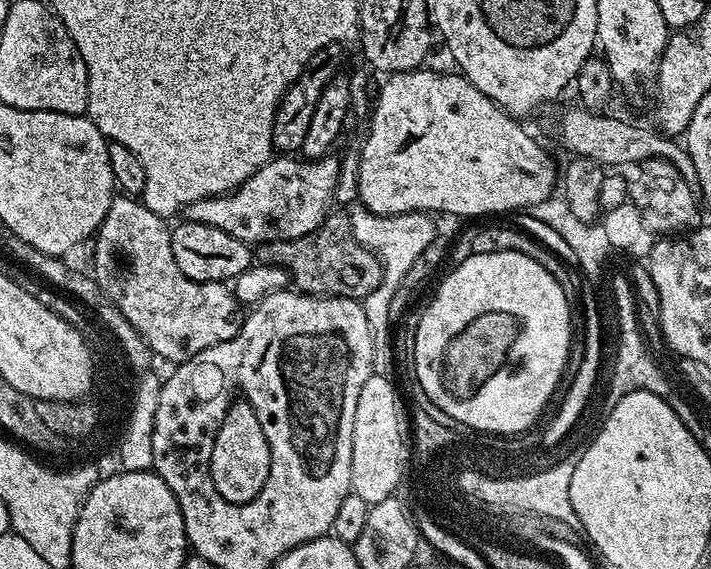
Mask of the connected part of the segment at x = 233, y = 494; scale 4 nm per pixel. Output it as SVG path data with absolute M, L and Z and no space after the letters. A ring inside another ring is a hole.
M240 398L228 407L228 413L222 418L218 434L214 438L214 450L210 450L210 478L214 482L214 490L226 498L231 504L245 504L253 500L266 486L266 478L270 478L270 446L266 442L266 433L254 414L254 406Z

